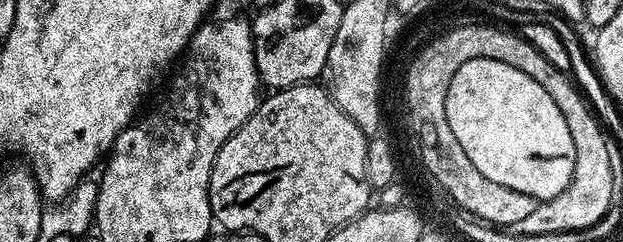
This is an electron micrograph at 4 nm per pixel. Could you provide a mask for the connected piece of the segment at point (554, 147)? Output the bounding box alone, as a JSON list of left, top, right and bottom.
[445,59,575,201]

